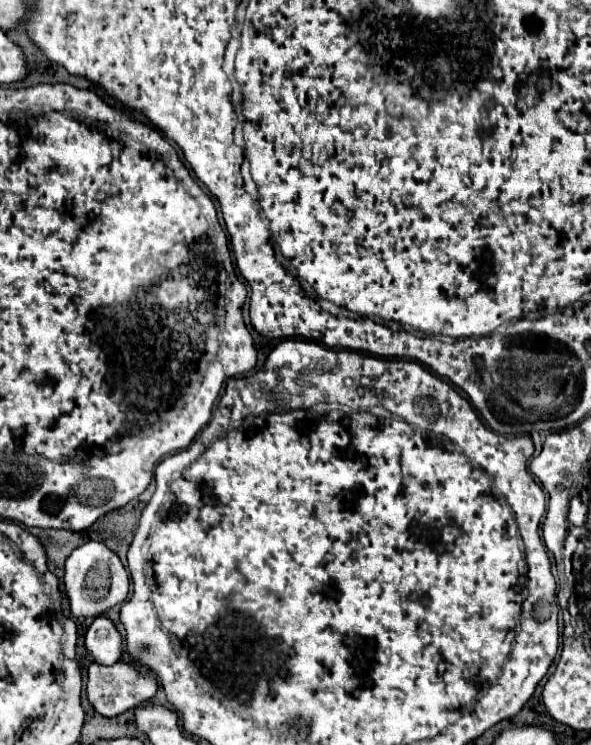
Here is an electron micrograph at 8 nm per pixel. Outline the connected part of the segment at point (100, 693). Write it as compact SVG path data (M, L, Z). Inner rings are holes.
M118 661L110 667L92 663L88 667L88 683L86 683L88 701L104 717L118 717L118 715L126 713L128 709L136 709L136 707L148 703L156 695L156 689L158 689L156 677L152 673L140 673L140 669L134 667L132 663Z

